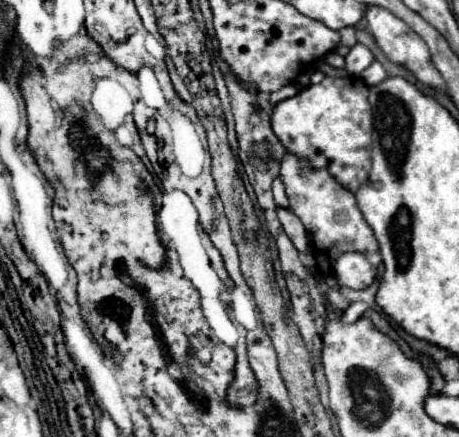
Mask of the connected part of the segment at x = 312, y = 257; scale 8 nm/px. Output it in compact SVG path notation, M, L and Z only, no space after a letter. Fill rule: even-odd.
M287 151L281 159L281 179L285 183L289 207L299 215L307 231L309 247L307 255L303 255L303 265L309 269L309 273L315 277L319 285L325 285L329 291L339 291L341 283L333 273L335 259L347 251L379 251L375 233L363 219L355 203L355 195L349 189L345 189L327 169L313 169L307 161Z

